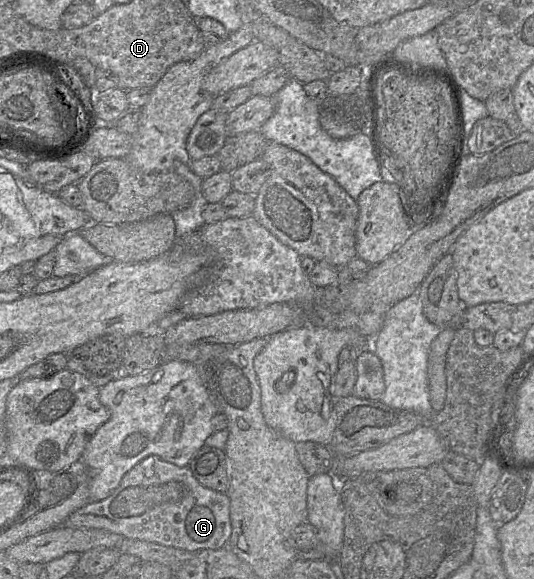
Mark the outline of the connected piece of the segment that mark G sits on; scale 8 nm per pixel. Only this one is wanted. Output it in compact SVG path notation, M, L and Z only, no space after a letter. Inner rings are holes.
M155 455L138 462L107 498L87 502L71 513L62 525L105 529L125 538L189 552L226 547L232 532L228 495L203 487L188 466L178 467Z

